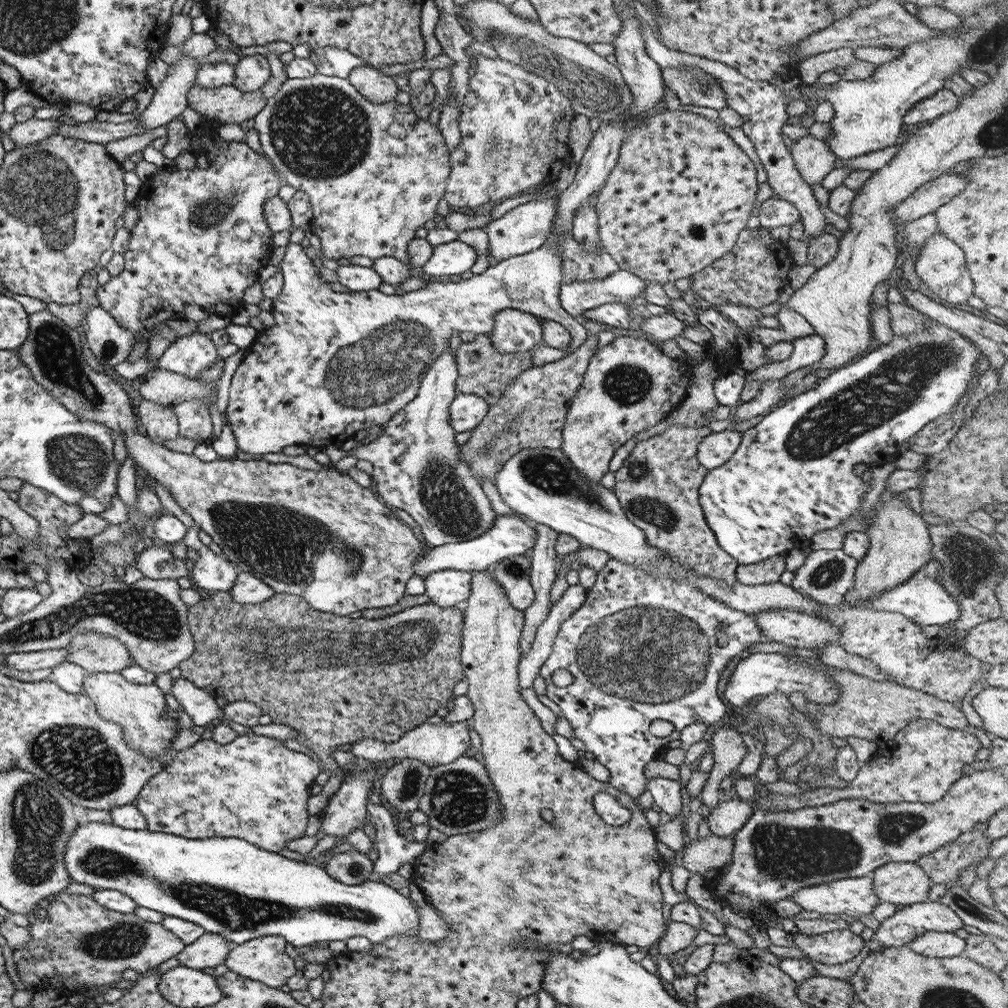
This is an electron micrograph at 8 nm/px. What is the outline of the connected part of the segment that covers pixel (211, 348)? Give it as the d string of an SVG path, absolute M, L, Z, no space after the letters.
M194 332L176 339L158 360L157 368L195 379L220 355L209 334Z

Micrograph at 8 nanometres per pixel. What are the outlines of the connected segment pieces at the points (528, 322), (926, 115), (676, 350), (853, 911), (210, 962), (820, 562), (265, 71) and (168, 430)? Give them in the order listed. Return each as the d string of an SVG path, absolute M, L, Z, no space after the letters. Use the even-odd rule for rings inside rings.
M518 308L496 313L494 327L487 336L492 346L502 354L530 351L543 342L542 328L536 316Z
M946 87L934 92L930 98L920 100L908 113L905 113L902 125L906 127L917 123L926 124L937 120L940 116L949 114L959 108L960 97Z
M622 269L614 272L614 274L610 273L603 280L590 280L590 282L562 282L562 288L560 289L560 306L570 314L570 316L574 316L578 323L580 323L586 329L586 335L592 336L597 335L600 331L613 331L616 336L630 336L634 338L647 339L652 342L654 345L658 346L661 351L671 357L673 359L684 358L686 353L679 347L675 338L672 340L666 340L666 342L662 342L662 344L656 344L656 340L652 338L652 336L648 336L648 334L644 334L640 329L636 330L634 327L631 328L618 328L618 327L610 327L602 322L595 322L591 319L588 319L582 316L582 312L586 312L586 310L590 310L596 308L598 306L602 306L602 304L618 302L624 303L628 305L629 302L636 296L640 296L640 293L644 291L644 287L648 285L646 280L642 280L642 278L638 278L638 276L634 276L632 272L628 272Z
M867 877L848 878L827 884L800 888L792 901L796 901L802 910L825 914L848 914L859 918L871 914L881 900L874 891L874 880Z
M206 933L194 942L187 944L175 957L182 966L196 970L225 964L233 943L220 934Z
M842 549L813 550L800 568L794 572L790 586L824 606L840 606L845 597L854 589L856 566L858 566L858 561L848 556Z
M265 54L240 58L235 66L233 85L244 92L261 90L270 77L270 62Z
M144 399L138 407L137 418L141 430L158 444L179 435L179 420L171 405L164 406Z

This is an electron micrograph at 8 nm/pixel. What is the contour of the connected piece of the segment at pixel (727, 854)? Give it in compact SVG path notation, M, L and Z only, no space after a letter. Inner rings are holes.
M734 834L730 837L712 835L696 839L684 847L682 864L691 875L705 878L711 868L718 870L732 861L732 849L734 849Z

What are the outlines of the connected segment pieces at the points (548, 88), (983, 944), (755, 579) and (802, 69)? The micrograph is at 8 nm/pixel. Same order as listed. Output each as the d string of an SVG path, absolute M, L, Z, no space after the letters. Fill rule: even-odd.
M483 56L470 78L460 112L461 142L449 154L451 174L444 199L456 210L475 211L482 204L499 204L529 187L555 180L559 172L568 167L569 131L575 116L570 100L546 78L498 56L493 59Z
M984 933L981 935L970 934L965 941L964 956L975 960L997 975L1006 968L1006 958L1003 958L1002 951L994 946L990 936Z
M778 555L761 560L756 564L738 565L736 578L741 584L750 584L751 586L772 584L780 580L780 576L785 570L785 555Z
M838 48L797 62L796 75L799 76L802 83L817 83L820 74L834 70L838 66L847 68L856 61L857 59L850 55L850 49Z

